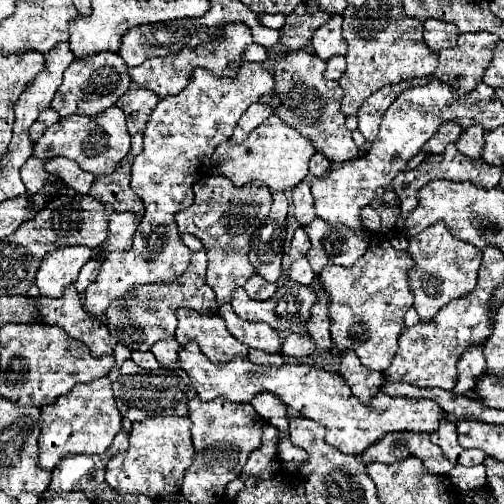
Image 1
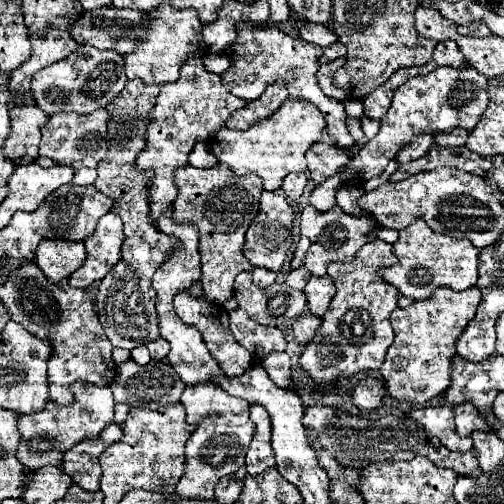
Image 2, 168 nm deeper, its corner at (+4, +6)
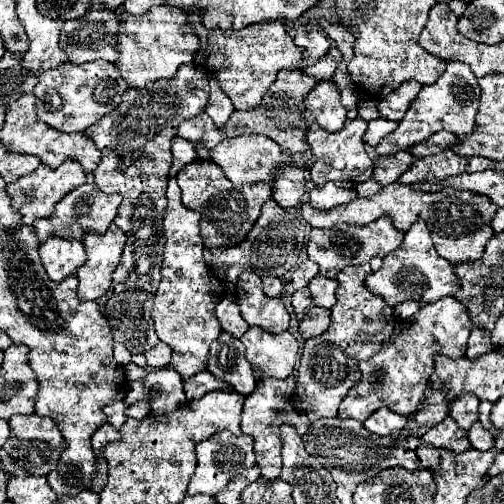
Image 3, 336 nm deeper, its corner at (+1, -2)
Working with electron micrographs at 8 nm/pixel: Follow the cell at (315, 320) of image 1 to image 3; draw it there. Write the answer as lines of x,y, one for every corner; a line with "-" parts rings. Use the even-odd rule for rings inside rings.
317,274
309,282
309,290
311,290
311,296
313,296
313,304
331,310
333,304
335,304
335,288
337,288
337,280
325,278
325,276

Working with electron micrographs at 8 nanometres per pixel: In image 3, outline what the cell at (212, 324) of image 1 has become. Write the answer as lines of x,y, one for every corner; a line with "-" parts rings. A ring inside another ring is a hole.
221,332
219,338
211,344
207,370
217,378
233,384
235,392
241,392
243,396
255,390
257,380
251,364
245,358
245,348
239,338
227,332

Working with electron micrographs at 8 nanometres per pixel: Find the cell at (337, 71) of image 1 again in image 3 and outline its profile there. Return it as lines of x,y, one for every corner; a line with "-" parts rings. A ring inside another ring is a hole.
333,46
317,64
307,66
307,68
305,68
305,74
307,74
307,76
313,76
315,80
329,80
341,60
343,60
341,50

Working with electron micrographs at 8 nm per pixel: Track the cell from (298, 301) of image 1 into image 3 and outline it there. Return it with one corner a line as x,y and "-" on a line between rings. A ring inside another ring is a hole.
243,272
235,286
235,300
241,308
241,316
249,326
259,326
265,332
281,334
289,328
291,314
281,298
269,298
263,294
261,278
253,272

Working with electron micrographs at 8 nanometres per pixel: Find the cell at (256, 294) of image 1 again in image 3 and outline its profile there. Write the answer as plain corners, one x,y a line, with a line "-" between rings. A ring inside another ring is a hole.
263,276
261,280
263,280
263,292
267,296
271,296
271,298
279,298
281,296
283,284
281,284
279,278
275,278
275,276

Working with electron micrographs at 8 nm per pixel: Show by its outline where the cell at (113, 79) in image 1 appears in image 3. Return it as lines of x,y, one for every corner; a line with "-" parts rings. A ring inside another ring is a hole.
97,60
85,64
61,64
49,72
43,72
37,86
33,88
33,94
37,98
37,116
45,124
61,132
83,132
105,114
113,112
119,106
125,90
127,84
121,80
117,66
105,60

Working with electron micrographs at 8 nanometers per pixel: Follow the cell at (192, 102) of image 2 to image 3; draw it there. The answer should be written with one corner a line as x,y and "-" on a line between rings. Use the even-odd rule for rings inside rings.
175,136
173,138
173,164
169,168
169,176
175,176
185,164
189,164
193,160
197,160
195,144
191,140
185,140
185,138

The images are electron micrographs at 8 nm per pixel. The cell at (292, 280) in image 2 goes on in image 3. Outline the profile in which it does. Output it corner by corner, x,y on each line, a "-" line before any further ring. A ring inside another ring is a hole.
305,286
305,288
297,290
297,292
291,296
291,304
293,304
295,314
303,314
303,312
307,312
309,306
311,306
311,292
309,292
309,288

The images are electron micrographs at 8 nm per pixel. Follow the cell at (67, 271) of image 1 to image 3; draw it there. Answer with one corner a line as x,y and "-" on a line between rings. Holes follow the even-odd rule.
51,238
39,246
39,256
43,260
43,268
49,278
55,282
63,282
73,276
81,264
85,264
85,248
77,240
61,240

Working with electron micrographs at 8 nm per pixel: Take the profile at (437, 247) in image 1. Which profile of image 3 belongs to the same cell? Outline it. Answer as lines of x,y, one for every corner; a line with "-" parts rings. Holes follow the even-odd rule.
425,220
415,222
409,232
405,232
403,244
383,258
383,266
373,272
365,284
373,294
379,294
389,306
397,306
405,300
417,300
421,304
431,304
445,296
455,296
459,292
457,274
453,274
453,262
441,258
429,238
429,228

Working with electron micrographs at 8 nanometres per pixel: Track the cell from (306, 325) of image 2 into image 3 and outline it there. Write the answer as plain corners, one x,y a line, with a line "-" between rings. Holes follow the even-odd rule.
311,306
309,312
305,312
305,316
299,324
299,332
305,340
315,338
329,328
329,322
331,322
331,312
329,310
319,308
319,306

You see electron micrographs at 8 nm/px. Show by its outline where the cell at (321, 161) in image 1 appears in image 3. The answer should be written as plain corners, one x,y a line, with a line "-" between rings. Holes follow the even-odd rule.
361,118
347,120
343,130
333,132
333,134
325,132
317,124
313,124
309,128
307,142
309,142
313,154
317,156
315,164
309,170
311,182
315,186
325,186
325,182
333,182
335,186
341,186
341,188
355,188
359,182
365,182
365,180
371,178
371,174
373,174
373,160
365,152
365,144
363,144
365,128
367,128
367,122
361,120

